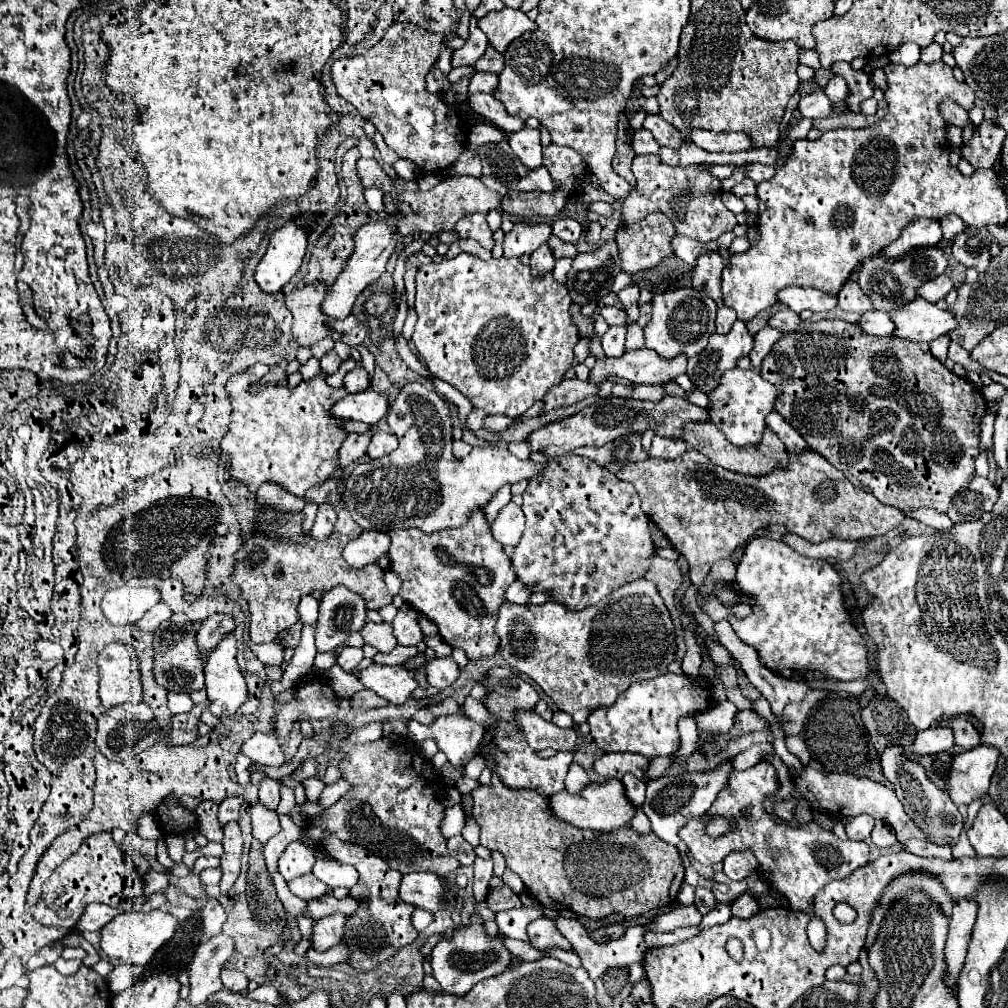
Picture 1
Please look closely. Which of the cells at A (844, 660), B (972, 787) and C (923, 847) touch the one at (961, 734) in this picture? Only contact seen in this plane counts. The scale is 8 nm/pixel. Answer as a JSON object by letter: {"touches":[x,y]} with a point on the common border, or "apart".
{"A":"apart","B":{"touches":[972,748]},"C":"apart"}

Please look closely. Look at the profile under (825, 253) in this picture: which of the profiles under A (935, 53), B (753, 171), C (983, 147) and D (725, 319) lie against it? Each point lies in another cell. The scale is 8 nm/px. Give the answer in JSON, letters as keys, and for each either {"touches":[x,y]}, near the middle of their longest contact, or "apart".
{"A":{"touches":[931,62]},"B":{"touches":[769,178]},"C":{"touches":[985,167]},"D":{"touches":[733,309]}}

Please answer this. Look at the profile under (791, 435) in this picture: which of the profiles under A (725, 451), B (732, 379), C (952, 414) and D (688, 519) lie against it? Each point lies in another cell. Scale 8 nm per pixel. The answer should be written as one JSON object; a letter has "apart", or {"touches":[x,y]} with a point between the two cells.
{"A":{"touches":[778,438]},"B":{"touches":[766,417]},"C":{"touches":[792,426]},"D":{"touches":[799,452]}}

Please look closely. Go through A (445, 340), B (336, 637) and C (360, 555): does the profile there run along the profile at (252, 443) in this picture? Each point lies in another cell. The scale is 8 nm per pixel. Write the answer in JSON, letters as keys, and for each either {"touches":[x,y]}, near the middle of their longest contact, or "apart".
{"A":"apart","B":"apart","C":"apart"}

